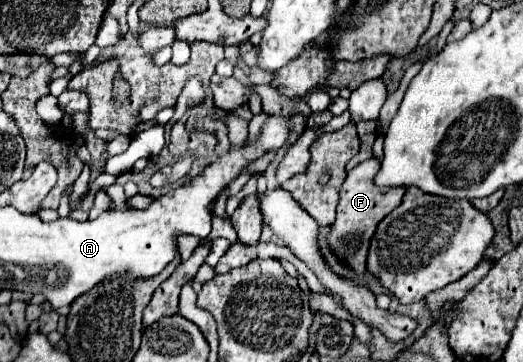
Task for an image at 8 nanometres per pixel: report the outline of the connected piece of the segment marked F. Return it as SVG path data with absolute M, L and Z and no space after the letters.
M370 158L370 160L360 162L356 168L352 168L348 172L348 178L342 184L342 190L340 190L338 218L336 218L334 228L330 232L330 244L332 244L334 252L342 260L346 260L358 274L362 274L364 268L366 268L368 244L370 244L370 238L372 238L376 226L380 224L380 220L384 216L388 216L402 202L402 196L406 192L404 186L396 186L396 188L376 186L374 176L378 174L378 170L380 170L380 160Z

